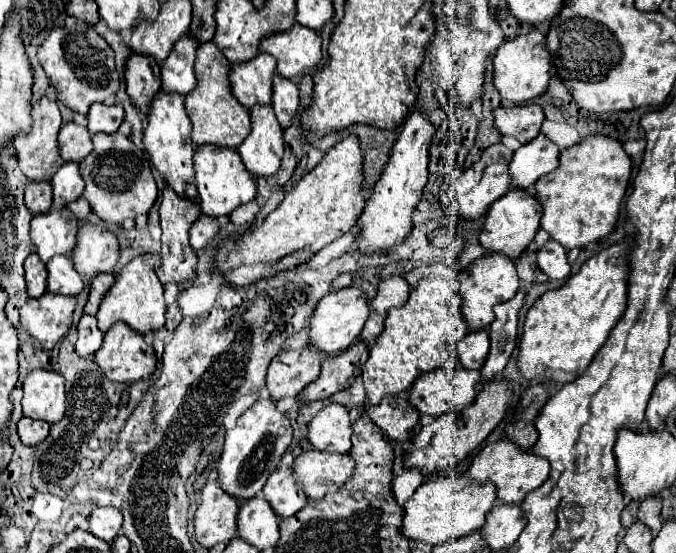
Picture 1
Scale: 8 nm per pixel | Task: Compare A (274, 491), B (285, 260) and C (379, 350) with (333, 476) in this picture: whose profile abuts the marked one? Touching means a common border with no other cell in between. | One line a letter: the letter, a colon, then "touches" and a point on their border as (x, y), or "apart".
A: touches (297, 481)
B: apart
C: apart

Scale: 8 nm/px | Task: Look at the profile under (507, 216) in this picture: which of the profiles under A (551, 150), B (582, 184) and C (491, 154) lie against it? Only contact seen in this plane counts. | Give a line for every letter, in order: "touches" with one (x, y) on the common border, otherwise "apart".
A: touches (519, 187)
B: touches (542, 209)
C: touches (494, 201)

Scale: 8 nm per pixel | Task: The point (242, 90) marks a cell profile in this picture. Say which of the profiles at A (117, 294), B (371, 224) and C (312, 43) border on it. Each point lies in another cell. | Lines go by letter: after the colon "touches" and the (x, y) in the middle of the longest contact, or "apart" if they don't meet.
A: apart
B: apart
C: touches (272, 57)

